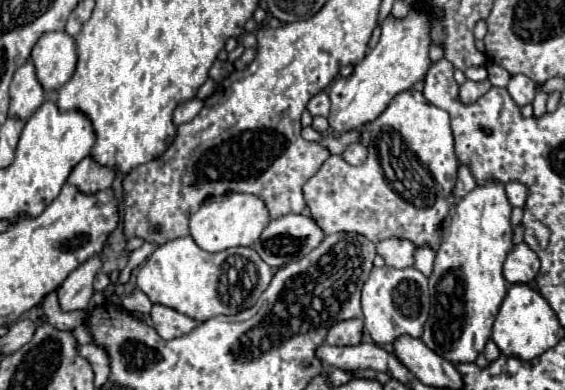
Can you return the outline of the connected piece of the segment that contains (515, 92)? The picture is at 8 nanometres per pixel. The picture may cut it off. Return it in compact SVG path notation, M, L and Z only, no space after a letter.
M517 74L517 76L511 78L507 90L509 90L511 98L515 100L515 104L517 104L519 108L523 108L523 106L527 106L527 104L533 102L535 92L537 92L537 84L535 84L531 78L527 78L527 76L523 76L523 74Z

